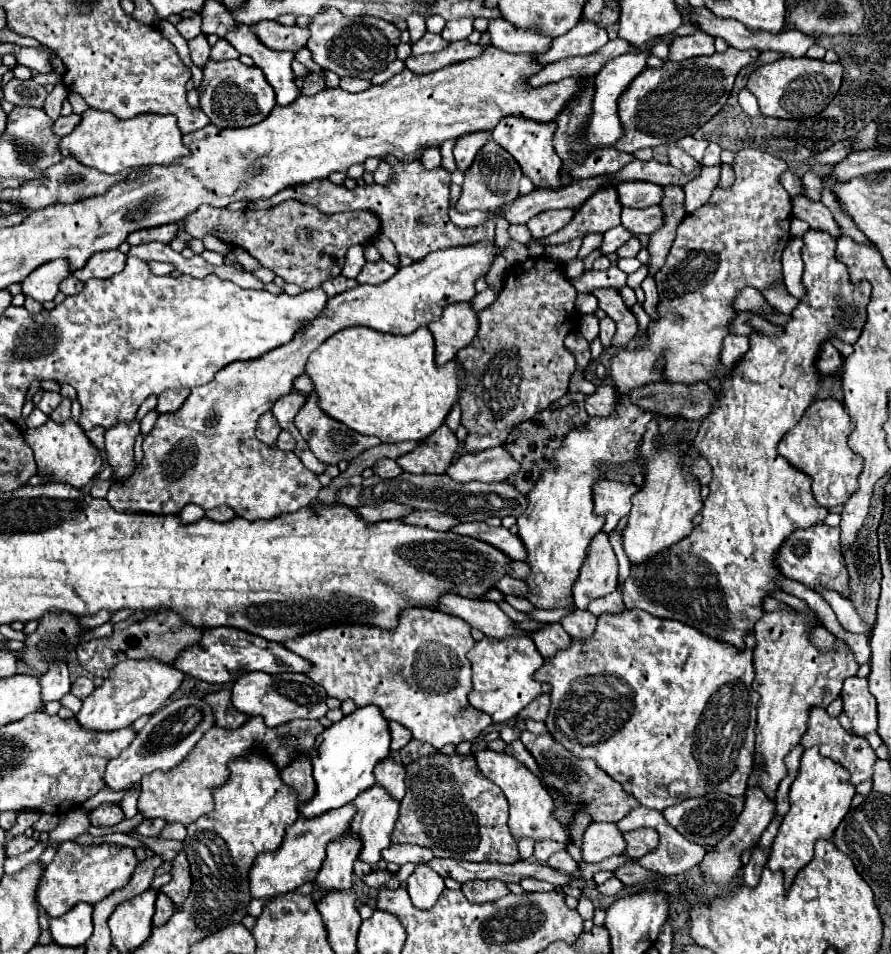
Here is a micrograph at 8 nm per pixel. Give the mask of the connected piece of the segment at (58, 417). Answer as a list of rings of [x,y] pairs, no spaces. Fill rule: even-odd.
[[[64,398],[64,400],[62,400],[62,404],[60,404],[52,414],[50,414],[50,418],[52,418],[52,420],[56,420],[58,424],[64,424],[64,422],[70,418],[70,400],[66,400],[66,398]]]

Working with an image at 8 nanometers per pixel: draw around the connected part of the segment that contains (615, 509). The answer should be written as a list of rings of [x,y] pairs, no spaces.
[[[598,480],[592,486],[592,498],[594,498],[594,514],[604,516],[604,532],[610,534],[618,520],[628,516],[630,512],[630,498],[638,490],[634,484],[622,484],[612,480]]]

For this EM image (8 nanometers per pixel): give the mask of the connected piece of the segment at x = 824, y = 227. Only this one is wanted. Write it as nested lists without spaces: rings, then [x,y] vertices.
[[[798,196],[794,198],[794,216],[808,222],[812,230],[828,232],[834,238],[842,236],[842,230],[836,224],[832,212],[822,202],[812,202],[812,200],[806,200],[806,196]]]

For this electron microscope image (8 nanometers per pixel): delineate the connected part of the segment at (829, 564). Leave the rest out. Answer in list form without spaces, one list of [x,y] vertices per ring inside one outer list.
[[[814,524],[810,528],[800,528],[794,530],[784,544],[780,546],[780,552],[776,554],[776,568],[786,578],[798,580],[806,584],[808,588],[816,586],[828,586],[842,596],[850,596],[850,586],[848,586],[848,570],[844,564],[844,556],[840,554],[840,530],[826,526],[826,524]]]

